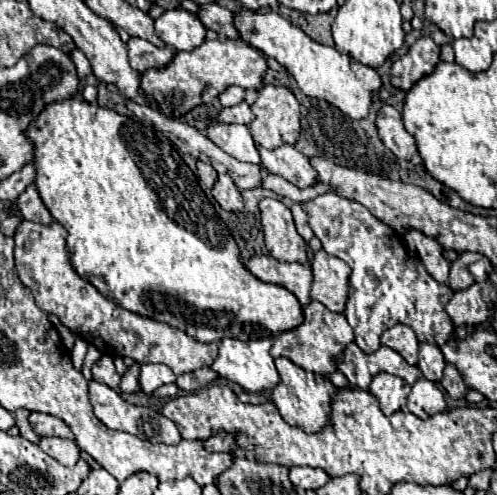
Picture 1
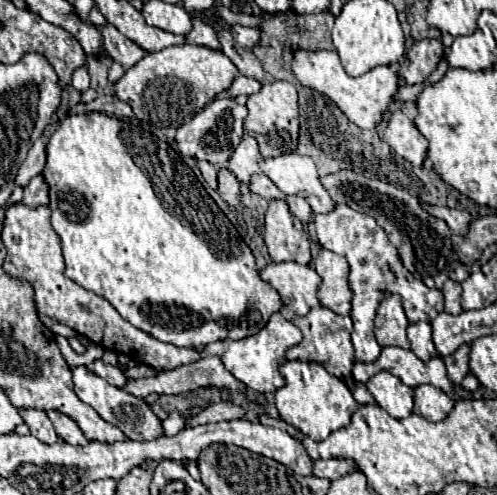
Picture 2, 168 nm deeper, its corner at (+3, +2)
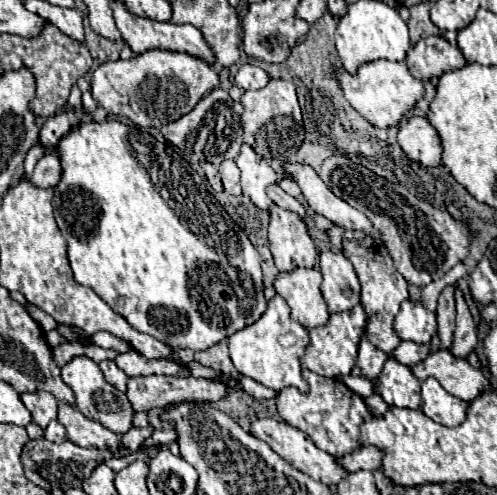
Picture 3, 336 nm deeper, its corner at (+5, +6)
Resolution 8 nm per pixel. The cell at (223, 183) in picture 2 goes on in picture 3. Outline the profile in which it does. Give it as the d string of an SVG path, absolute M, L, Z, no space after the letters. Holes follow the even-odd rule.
M224 160L220 166L220 178L222 178L222 184L224 184L224 190L230 192L232 196L240 196L242 194L242 188L240 188L240 170L236 166L234 160Z

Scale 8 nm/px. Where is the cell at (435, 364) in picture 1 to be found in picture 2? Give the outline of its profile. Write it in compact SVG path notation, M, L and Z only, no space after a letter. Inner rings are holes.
M410 324L408 326L408 340L412 344L412 352L420 360L428 362L430 358L438 356L434 340L432 340L432 326L430 324Z

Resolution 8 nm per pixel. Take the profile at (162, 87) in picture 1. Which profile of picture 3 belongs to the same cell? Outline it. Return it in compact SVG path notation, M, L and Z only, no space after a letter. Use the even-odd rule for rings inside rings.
M148 50L130 60L104 62L94 70L90 92L108 116L126 116L140 128L160 128L188 114L200 98L218 86L218 72L184 52Z

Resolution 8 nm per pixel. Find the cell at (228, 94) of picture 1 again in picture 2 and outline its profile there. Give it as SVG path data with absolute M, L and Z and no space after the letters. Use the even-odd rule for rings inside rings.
M238 76L230 86L232 98L236 98L240 94L254 94L254 92L258 92L258 82L252 78L246 78L246 76Z

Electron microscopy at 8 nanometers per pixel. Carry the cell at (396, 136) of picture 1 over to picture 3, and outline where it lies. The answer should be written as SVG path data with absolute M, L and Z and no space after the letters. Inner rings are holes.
M412 116L400 124L398 144L410 160L434 168L442 164L442 142L426 118Z

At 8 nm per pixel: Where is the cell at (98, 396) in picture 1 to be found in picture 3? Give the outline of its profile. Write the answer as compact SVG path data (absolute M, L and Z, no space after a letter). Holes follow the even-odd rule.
M74 356L66 366L62 366L62 380L72 388L74 398L76 398L76 408L90 420L96 420L110 428L116 434L126 434L132 428L132 408L128 408L128 398L124 392L112 388L104 380L104 374L100 372L98 364L90 360L88 356Z

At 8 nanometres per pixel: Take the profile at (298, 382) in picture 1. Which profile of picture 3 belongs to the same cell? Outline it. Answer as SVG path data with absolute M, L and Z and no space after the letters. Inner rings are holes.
M304 368L304 378L310 386L310 392L302 394L298 388L280 390L278 398L276 398L278 414L290 426L306 432L320 450L324 450L336 458L358 450L362 446L360 444L360 426L362 426L362 422L372 418L372 412L364 404L364 398L358 396L356 392L352 392L342 382L338 382L334 378L318 376L306 368Z

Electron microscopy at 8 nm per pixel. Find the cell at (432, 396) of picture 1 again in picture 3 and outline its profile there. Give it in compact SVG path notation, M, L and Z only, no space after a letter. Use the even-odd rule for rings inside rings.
M436 378L422 382L422 412L444 426L458 426L466 420L468 402L448 394Z

